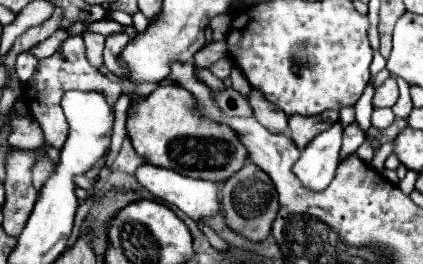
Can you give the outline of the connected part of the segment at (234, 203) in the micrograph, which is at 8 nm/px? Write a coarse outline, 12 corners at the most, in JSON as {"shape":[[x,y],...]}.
{"shape":[[254,163],[222,183],[226,225],[264,241],[278,211]]}

